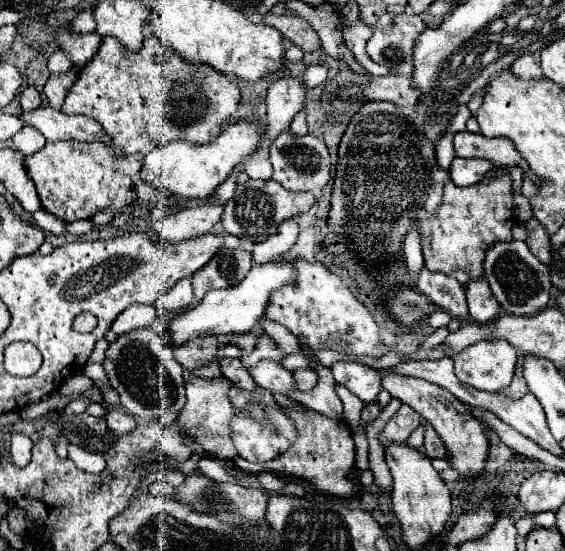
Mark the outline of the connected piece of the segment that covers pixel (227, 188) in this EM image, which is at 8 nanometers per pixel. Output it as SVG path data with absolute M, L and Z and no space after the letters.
M237 166L233 170L233 174L219 186L219 190L215 190L217 202L203 204L203 206L197 206L197 208L179 210L179 212L175 212L171 216L165 216L159 222L153 222L151 230L155 234L159 234L167 242L179 242L179 240L187 240L187 238L197 238L201 234L207 234L209 230L217 230L217 226L221 222L223 206L233 196L235 178L237 178L239 170L243 170L243 166Z

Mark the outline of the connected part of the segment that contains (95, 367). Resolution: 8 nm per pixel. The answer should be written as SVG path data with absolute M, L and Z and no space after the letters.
M89 362L89 364L83 368L83 372L85 372L85 374L89 374L89 378L99 380L99 382L103 382L103 384L107 384L107 386L111 388L109 378L107 378L107 374L105 374L105 370L103 370L103 366L101 366L101 364L91 364L91 362Z

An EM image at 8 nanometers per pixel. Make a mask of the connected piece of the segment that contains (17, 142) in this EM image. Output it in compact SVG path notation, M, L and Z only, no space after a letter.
M25 126L21 132L17 132L13 138L13 146L21 152L21 154L25 154L25 156L31 156L31 154L35 154L35 152L39 152L43 146L45 146L45 136L37 130L37 128L33 128L33 126Z

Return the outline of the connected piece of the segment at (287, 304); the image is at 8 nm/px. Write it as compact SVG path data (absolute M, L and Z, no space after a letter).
M293 258L297 280L281 286L269 296L265 318L285 326L293 336L303 338L311 350L345 350L349 354L375 354L381 356L381 336L369 310L349 292L343 280L329 272L321 262L307 262Z

